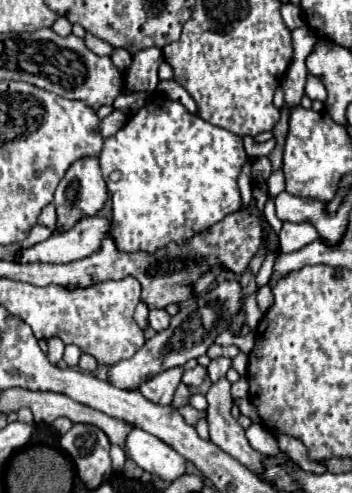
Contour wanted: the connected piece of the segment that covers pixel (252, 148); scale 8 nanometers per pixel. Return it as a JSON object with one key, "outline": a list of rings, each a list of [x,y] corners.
{"outline":[[[244,137],[244,147],[246,147],[246,153],[248,153],[248,157],[262,157],[262,155],[268,155],[272,149],[274,149],[274,143],[276,143],[276,139],[272,137],[270,141],[266,141],[264,145],[258,145],[258,143],[254,143],[254,139],[252,137]]]}

